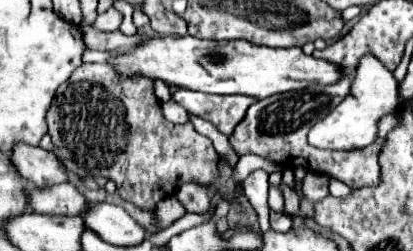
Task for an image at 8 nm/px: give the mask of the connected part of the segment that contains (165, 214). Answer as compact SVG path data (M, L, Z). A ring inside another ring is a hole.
M175 196L165 198L163 202L159 202L159 206L155 206L153 216L155 216L155 228L163 230L167 226L171 226L175 220L179 220L185 214L183 206L179 206L179 200Z

